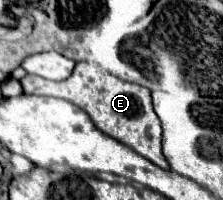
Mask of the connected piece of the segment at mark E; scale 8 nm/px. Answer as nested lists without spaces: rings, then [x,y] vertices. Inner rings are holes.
[[[74,62],[74,72],[70,78],[62,80],[62,82],[50,82],[46,78],[38,78],[38,76],[26,76],[22,78],[22,86],[26,94],[40,94],[40,96],[56,96],[56,98],[64,98],[72,104],[76,104],[78,108],[82,108],[92,122],[108,136],[112,136],[114,140],[130,146],[134,152],[142,154],[144,158],[148,158],[150,162],[154,162],[160,168],[168,168],[168,162],[162,154],[160,148],[160,140],[162,140],[162,128],[160,128],[160,120],[158,116],[152,112],[152,100],[150,100],[150,90],[132,82],[124,82],[116,76],[112,76],[110,72],[102,70],[98,64],[90,64],[90,62]]]

